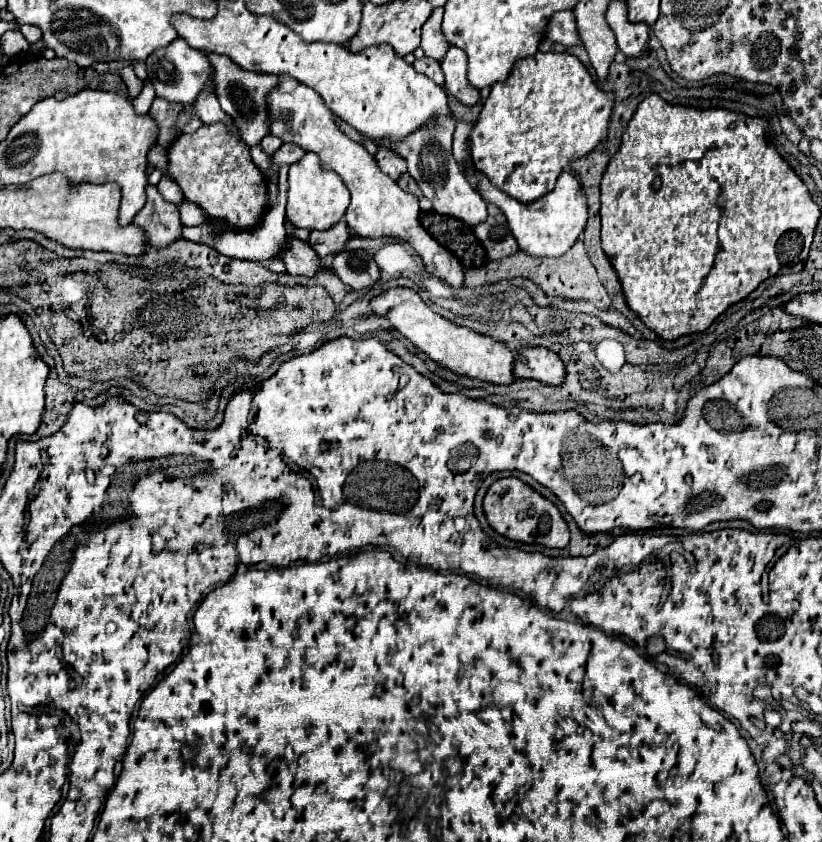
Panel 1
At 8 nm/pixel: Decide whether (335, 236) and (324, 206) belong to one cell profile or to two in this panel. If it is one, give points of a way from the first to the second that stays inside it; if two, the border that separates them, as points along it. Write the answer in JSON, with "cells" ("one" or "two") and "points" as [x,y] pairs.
{"cells":"two","points":[[312,230],[325,231],[328,230],[330,227],[335,226],[336,223],[339,223],[341,220],[343,220]]}

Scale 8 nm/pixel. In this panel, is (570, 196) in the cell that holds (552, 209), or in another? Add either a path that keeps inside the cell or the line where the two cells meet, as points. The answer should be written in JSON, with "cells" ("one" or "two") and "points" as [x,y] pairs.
{"cells":"one","points":[[562,198]]}

